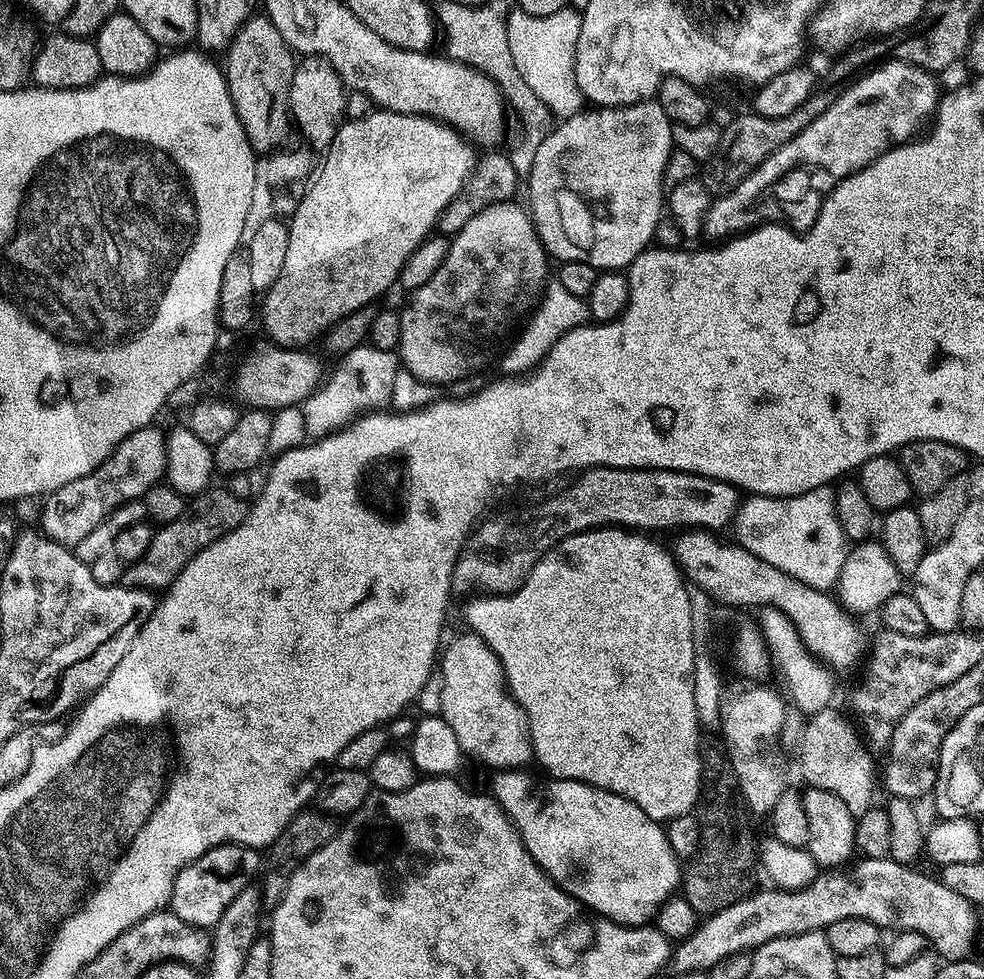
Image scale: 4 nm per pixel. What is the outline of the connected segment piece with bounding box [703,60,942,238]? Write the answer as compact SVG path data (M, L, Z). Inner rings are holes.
M892 60L873 72L867 72L863 73L865 76L861 80L853 79L847 85L849 88L845 92L841 91L832 105L821 116L814 118L814 122L810 122L810 126L806 126L802 134L786 142L786 146L774 150L774 154L763 160L749 176L744 176L742 182L734 186L734 190L711 201L704 219L705 237L732 238L766 224L783 224L793 232L803 234L814 226L824 197L832 189L837 188L846 177L861 172L882 153L913 139L912 131L927 116L929 119L935 113L942 99L942 88L936 85L937 77L920 67L919 63L907 64L904 60Z

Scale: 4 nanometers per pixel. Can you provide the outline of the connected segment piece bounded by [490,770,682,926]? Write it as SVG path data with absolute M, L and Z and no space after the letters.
M500 770L495 776L491 795L515 824L534 862L538 862L540 869L547 872L563 892L575 896L593 913L607 916L615 924L644 926L681 887L682 864L670 846L665 825L650 818L646 810L634 806L634 802L577 780L535 780L528 770Z

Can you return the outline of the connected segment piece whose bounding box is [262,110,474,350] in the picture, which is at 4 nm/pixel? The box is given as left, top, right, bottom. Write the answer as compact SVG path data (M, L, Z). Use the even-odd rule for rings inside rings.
M373 110L368 113L367 116L358 118L357 120L345 119L340 125L340 129L336 131L336 137L332 140L332 145L323 153L324 165L319 165L318 171L311 177L308 189L304 192L303 198L298 202L297 208L293 214L290 216L290 223L288 224L289 230L289 245L286 251L286 260L282 262L281 273L278 274L278 278L273 282L272 287L263 293L262 300L264 298L264 328L269 332L271 339L275 343L285 347L291 348L293 350L299 349L301 346L308 346L315 336L323 337L327 333L328 329L333 328L338 321L342 319L346 314L350 314L354 310L358 310L362 306L379 301L379 296L387 290L391 284L395 285L400 279L400 271L402 266L406 262L406 258L410 258L410 254L414 254L414 250L424 241L428 235L437 227L440 216L444 212L444 208L448 203L450 203L458 193L460 193L460 188L464 185L465 180L468 178L469 172L472 170L472 165L474 163L474 155L472 156L472 151L474 151L473 145L469 143L465 137L461 136L455 128L449 128L447 124L441 124L439 120L431 120L429 116L407 116L406 114L398 114L397 112L386 112L383 110Z

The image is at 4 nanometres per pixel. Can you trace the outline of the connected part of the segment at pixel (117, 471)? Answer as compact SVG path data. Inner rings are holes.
M156 426L139 428L137 432L128 435L90 474L78 478L75 482L66 482L66 486L62 486L58 491L51 493L43 501L43 504L45 503L44 509L40 512L41 525L39 524L39 527L44 535L63 544L65 548L75 549L76 544L82 542L82 538L86 538L86 534L90 534L90 530L94 530L94 526L98 526L98 522L105 520L115 508L131 500L144 498L152 487L165 479L165 468L167 466L165 441L165 433L160 433Z

